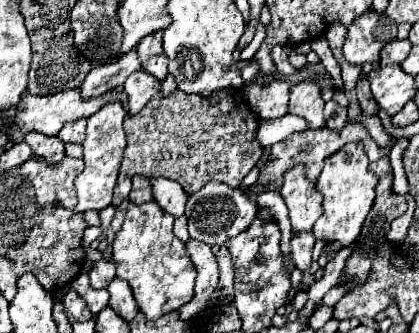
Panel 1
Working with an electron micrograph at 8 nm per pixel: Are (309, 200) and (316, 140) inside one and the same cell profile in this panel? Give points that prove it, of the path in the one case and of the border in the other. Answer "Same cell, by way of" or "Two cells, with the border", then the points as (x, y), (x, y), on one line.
Two cells, with the border (281, 186), (283, 185), (284, 173), (292, 170), (292, 167), (301, 165), (305, 166), (308, 179), (317, 182)

